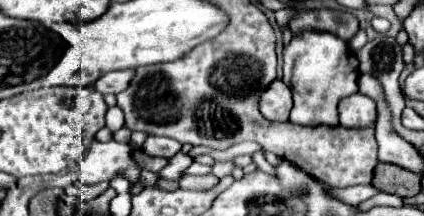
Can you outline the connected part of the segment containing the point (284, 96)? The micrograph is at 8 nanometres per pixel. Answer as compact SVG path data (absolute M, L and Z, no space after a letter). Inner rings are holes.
M275 79L259 99L259 111L271 121L287 121L291 105L291 89L281 79Z

